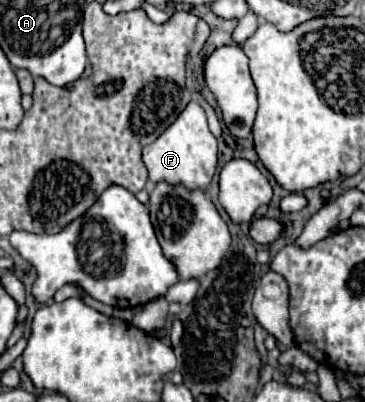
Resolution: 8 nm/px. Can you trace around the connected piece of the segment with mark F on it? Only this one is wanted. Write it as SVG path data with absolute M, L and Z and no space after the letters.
M190 101L188 107L178 115L178 119L154 143L144 147L144 163L154 183L182 183L188 189L206 189L206 185L216 173L216 155L216 137L210 133L206 113L196 101Z

